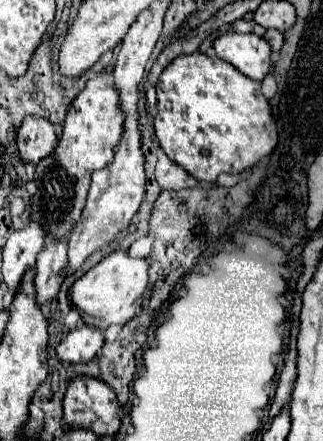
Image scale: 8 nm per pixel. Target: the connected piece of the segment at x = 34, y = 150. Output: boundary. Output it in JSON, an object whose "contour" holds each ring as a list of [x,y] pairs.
{"contour":[[[38,116],[24,118],[18,130],[18,150],[20,150],[22,160],[36,164],[46,154],[50,154],[50,150],[54,150],[56,144],[58,140],[56,140],[56,132],[50,120],[38,118]]]}

